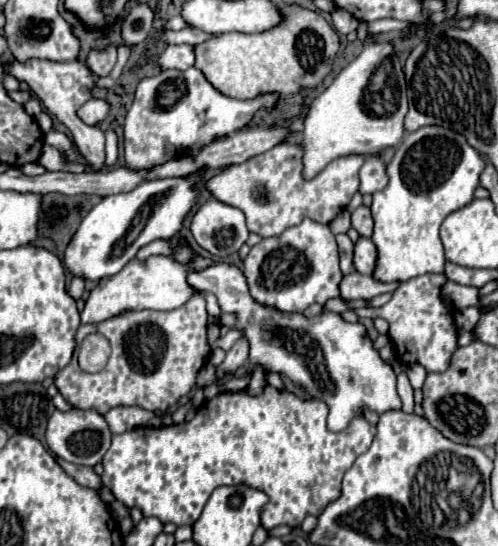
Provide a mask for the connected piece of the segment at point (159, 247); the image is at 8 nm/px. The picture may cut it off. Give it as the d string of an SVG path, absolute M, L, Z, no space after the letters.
M172 239L170 241L152 241L150 245L146 245L146 247L140 249L138 259L146 259L150 255L168 255L168 253L172 253L170 251L170 243L172 243Z

